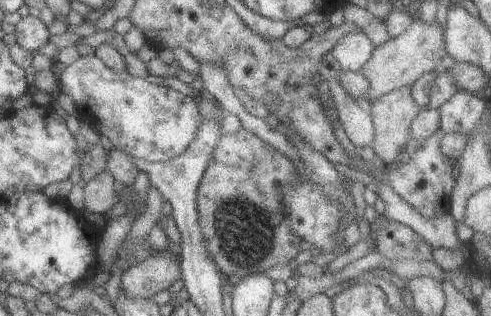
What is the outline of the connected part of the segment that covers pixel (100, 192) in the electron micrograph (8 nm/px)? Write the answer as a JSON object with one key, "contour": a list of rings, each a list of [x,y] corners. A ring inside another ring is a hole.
{"contour":[[[106,170],[87,180],[82,187],[83,208],[88,212],[105,215],[118,202],[117,186],[112,176]]]}

